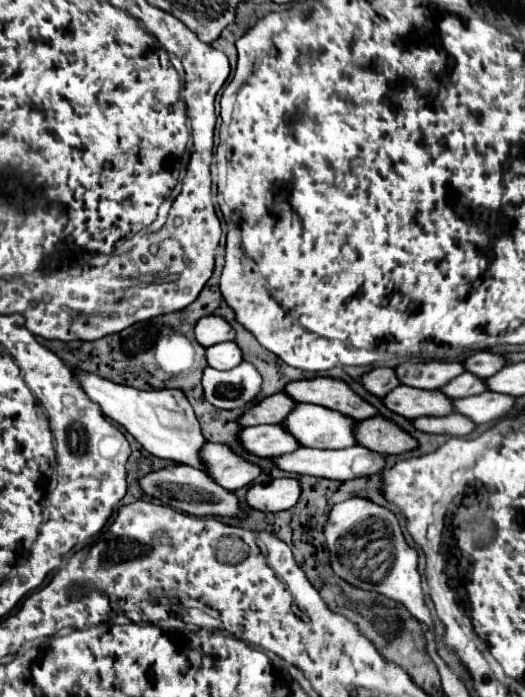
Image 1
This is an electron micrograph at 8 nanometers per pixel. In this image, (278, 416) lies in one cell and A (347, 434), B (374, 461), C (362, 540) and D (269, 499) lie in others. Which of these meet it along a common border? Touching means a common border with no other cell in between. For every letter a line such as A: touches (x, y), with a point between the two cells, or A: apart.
A: touches (289, 413)
B: apart
C: apart
D: apart

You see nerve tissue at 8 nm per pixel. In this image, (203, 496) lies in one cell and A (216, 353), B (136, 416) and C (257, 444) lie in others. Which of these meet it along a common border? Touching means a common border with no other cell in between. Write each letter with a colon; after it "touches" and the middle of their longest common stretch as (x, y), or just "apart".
A: apart
B: touches (190, 466)
C: apart

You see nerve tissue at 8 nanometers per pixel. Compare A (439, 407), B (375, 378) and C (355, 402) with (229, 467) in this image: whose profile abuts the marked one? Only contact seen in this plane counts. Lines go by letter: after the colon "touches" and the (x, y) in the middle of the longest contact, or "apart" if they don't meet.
A: apart
B: apart
C: apart

